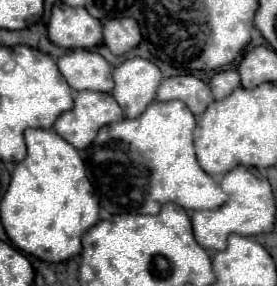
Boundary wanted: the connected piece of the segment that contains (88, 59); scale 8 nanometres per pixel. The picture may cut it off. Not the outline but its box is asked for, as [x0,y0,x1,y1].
[57,50,113,92]

